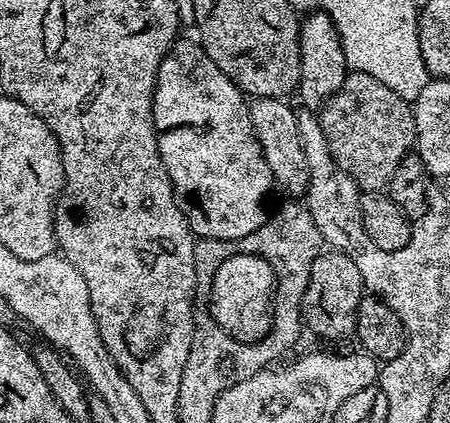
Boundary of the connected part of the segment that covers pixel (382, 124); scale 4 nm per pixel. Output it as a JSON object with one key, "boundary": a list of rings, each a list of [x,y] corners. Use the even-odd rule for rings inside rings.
{"boundary":[[[349,73],[342,88],[324,103],[318,117],[330,156],[364,192],[383,191],[390,176],[394,176],[394,168],[416,144],[416,121],[409,99],[398,96],[374,76]]]}

